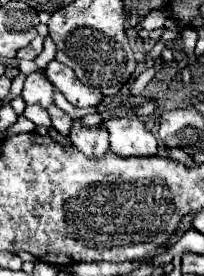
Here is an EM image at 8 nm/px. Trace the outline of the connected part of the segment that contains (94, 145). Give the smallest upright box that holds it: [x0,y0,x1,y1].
[70,123,108,159]

